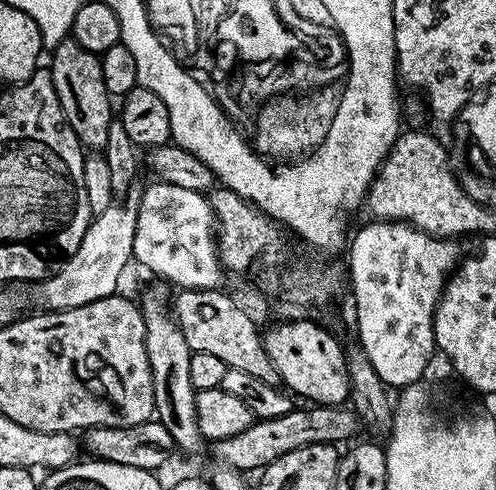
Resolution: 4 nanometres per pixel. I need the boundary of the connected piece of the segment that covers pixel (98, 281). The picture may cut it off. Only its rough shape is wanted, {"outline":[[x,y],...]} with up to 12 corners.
{"outline":[[138,187],[87,227],[35,308],[60,312],[114,295],[134,257]]}

